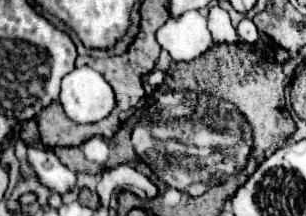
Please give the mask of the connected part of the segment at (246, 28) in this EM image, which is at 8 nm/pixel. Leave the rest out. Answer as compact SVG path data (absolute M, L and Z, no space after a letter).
M242 18L240 24L238 24L238 28L236 28L236 32L238 32L238 36L240 36L244 42L248 42L248 44L254 44L254 42L260 38L258 28L254 26L254 22L252 22L250 18Z

